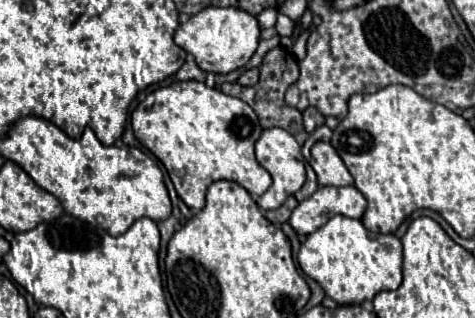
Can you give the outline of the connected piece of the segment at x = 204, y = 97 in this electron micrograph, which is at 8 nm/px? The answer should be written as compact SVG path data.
M175 82L171 86L160 87L159 90L151 92L131 114L131 124L135 138L147 150L151 150L157 156L157 160L167 168L179 198L191 210L201 210L205 206L207 188L215 180L233 180L255 198L261 196L273 182L271 174L255 160L253 154L253 146L263 132L253 108L239 98L227 96L217 88L205 86L203 82Z

